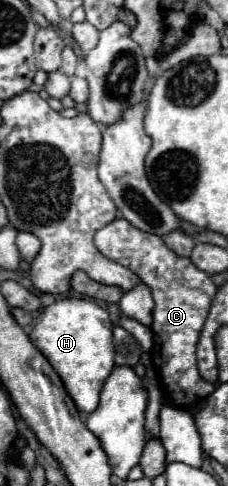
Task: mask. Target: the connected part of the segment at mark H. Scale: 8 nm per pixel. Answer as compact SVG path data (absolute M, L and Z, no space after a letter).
M61 299L41 311L41 319L29 333L33 345L47 357L51 367L61 377L67 393L77 409L91 413L99 405L99 393L115 367L113 355L113 323L107 309L91 299Z

